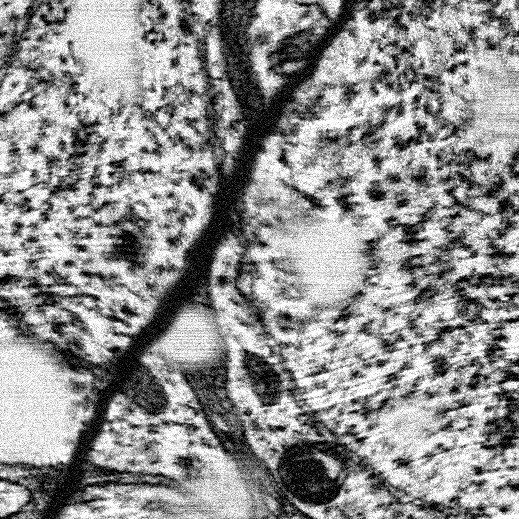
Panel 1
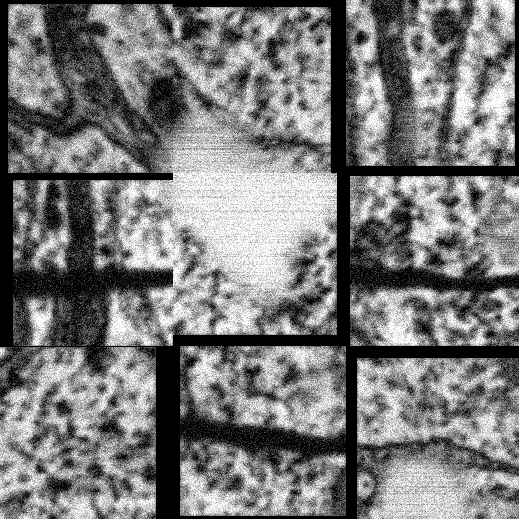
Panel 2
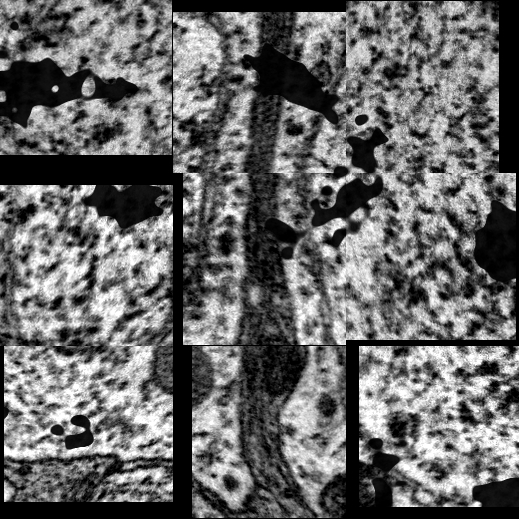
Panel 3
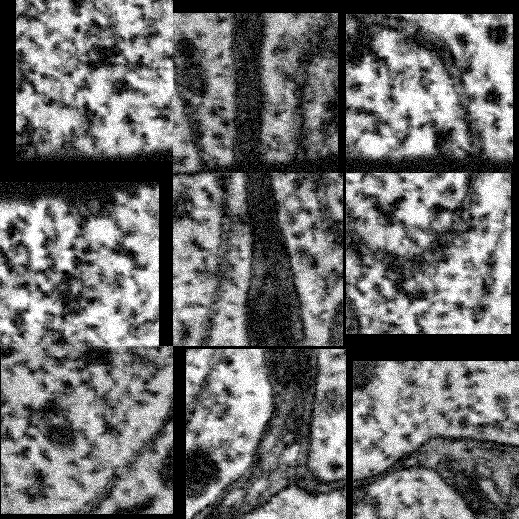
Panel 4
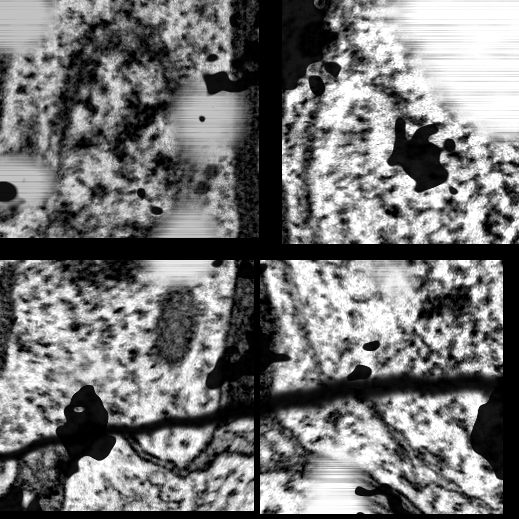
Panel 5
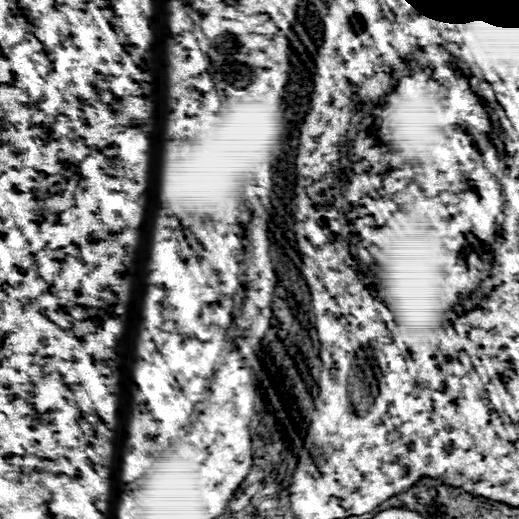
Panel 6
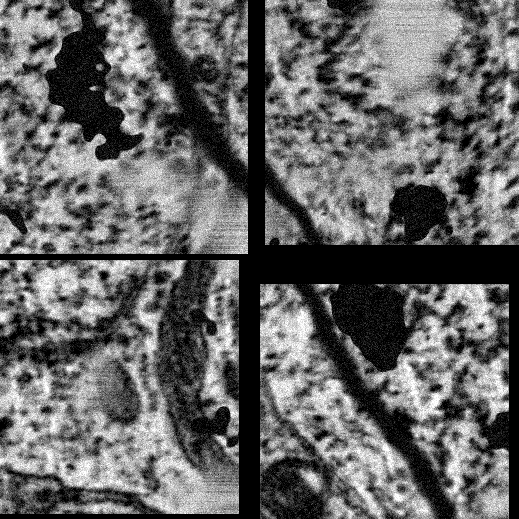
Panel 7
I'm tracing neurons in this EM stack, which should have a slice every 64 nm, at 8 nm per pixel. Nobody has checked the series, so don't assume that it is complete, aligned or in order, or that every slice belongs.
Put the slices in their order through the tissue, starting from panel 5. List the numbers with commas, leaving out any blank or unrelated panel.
5, 6, 4, 2, 3, 7, 1

